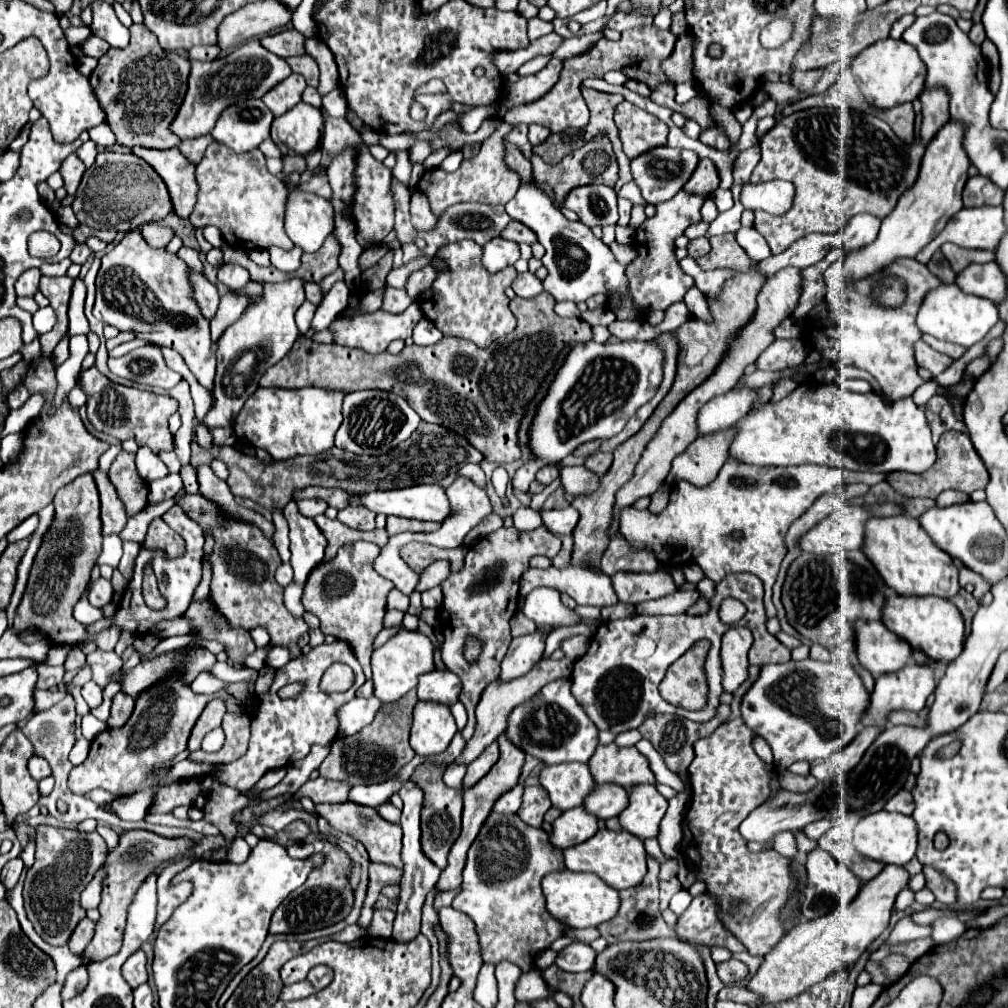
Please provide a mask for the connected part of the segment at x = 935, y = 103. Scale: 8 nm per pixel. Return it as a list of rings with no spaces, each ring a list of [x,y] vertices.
[[[926,89],[920,95],[922,101],[922,127],[920,127],[920,143],[928,145],[932,137],[950,121],[948,113],[948,93],[942,89]]]

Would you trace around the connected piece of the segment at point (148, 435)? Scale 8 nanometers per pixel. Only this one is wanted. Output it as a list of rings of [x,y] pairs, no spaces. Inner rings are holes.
[[[96,367],[82,371],[80,385],[88,395],[88,419],[90,423],[120,441],[134,439],[138,445],[150,447],[154,453],[174,451],[174,435],[168,429],[168,419],[178,411],[178,403],[166,395],[154,395],[150,391],[140,391],[136,387],[124,387],[112,383],[108,377],[100,375]]]

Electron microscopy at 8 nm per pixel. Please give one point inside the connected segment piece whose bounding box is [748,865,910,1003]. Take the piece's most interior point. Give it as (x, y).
(812, 950)

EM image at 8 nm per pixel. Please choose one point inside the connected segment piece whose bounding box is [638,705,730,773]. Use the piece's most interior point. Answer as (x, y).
(672, 736)

